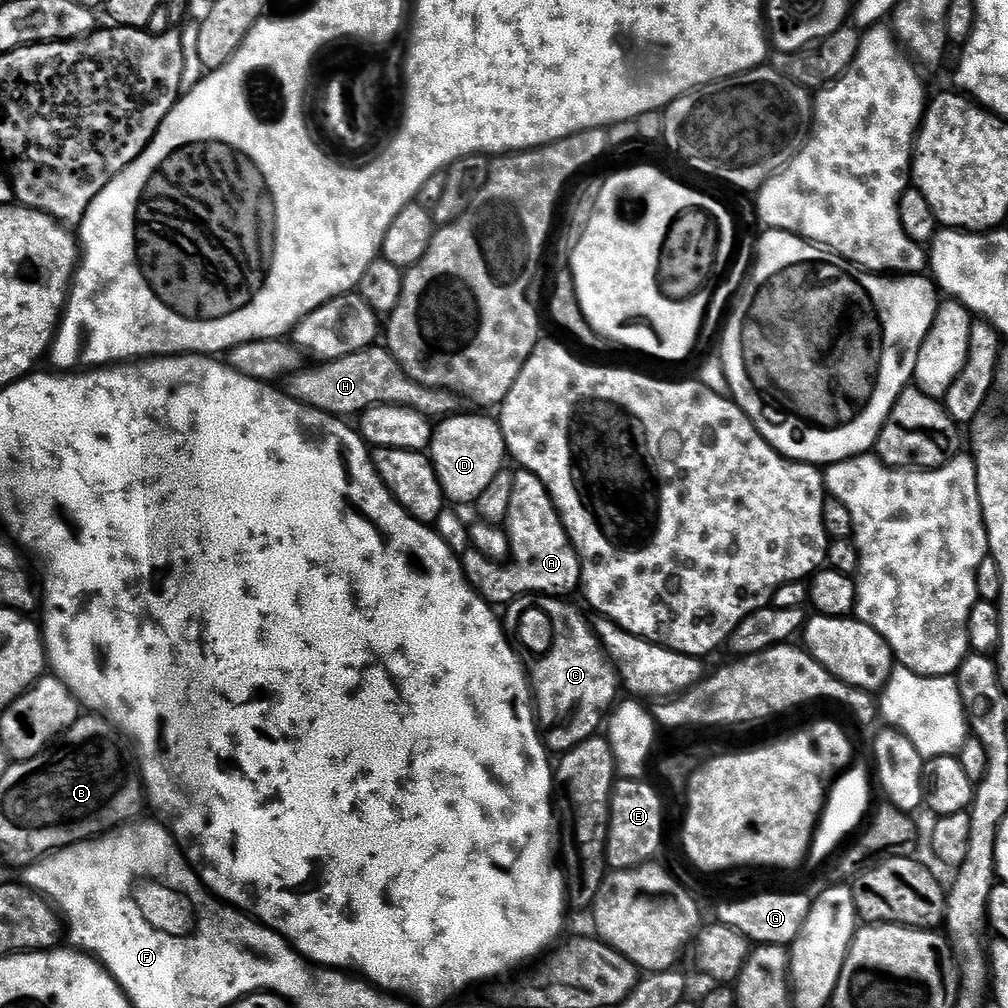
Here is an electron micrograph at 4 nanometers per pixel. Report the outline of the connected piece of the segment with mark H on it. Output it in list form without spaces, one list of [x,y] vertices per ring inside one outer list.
[[[384,346],[358,350],[358,354],[320,362],[315,366],[317,368],[305,367],[287,381],[287,395],[294,397],[299,404],[328,412],[332,416],[352,418],[375,404],[397,404],[403,408],[413,408],[429,418],[444,418],[457,411],[458,402],[453,395],[414,382]]]

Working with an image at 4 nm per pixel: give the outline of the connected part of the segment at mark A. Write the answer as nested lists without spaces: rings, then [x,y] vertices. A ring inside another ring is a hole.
[[[520,470],[514,475],[506,531],[512,559],[507,566],[487,560],[475,550],[469,550],[462,556],[466,578],[489,604],[507,606],[519,596],[533,594],[568,598],[575,588],[577,591],[581,587],[580,555],[576,553],[576,547],[572,545],[568,531],[560,521],[560,513],[554,506],[552,495],[532,472]]]

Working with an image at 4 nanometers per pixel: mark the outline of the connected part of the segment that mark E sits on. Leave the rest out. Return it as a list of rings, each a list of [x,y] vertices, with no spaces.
[[[617,779],[612,786],[612,806],[608,814],[608,847],[606,864],[609,869],[636,868],[657,859],[656,851],[664,840],[664,804],[660,796],[644,784],[643,779]]]

